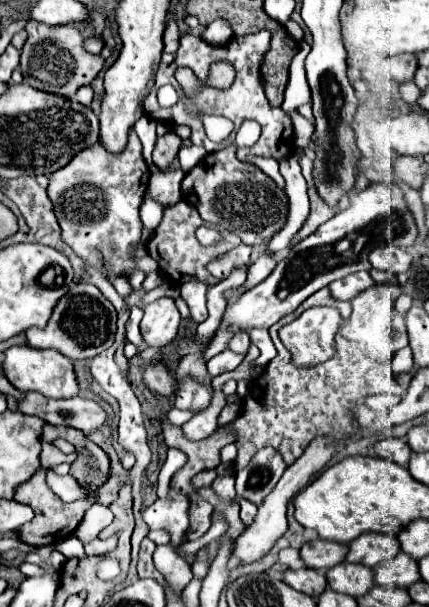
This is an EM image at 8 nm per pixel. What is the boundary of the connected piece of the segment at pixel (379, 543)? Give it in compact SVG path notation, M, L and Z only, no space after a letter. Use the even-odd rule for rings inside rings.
M363 532L359 538L349 542L347 562L367 564L369 568L373 568L379 562L391 560L399 550L401 546L395 536L379 532Z

